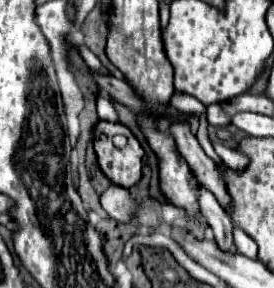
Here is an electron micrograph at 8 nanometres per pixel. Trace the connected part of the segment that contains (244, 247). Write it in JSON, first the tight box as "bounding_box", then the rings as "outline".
{"bounding_box":[232,228,258,258],"outline":[[[234,228],[232,236],[234,236],[234,246],[236,246],[236,250],[240,254],[244,254],[248,258],[256,258],[256,250],[258,248],[256,248],[256,242],[248,234],[244,234],[240,228]]]}

